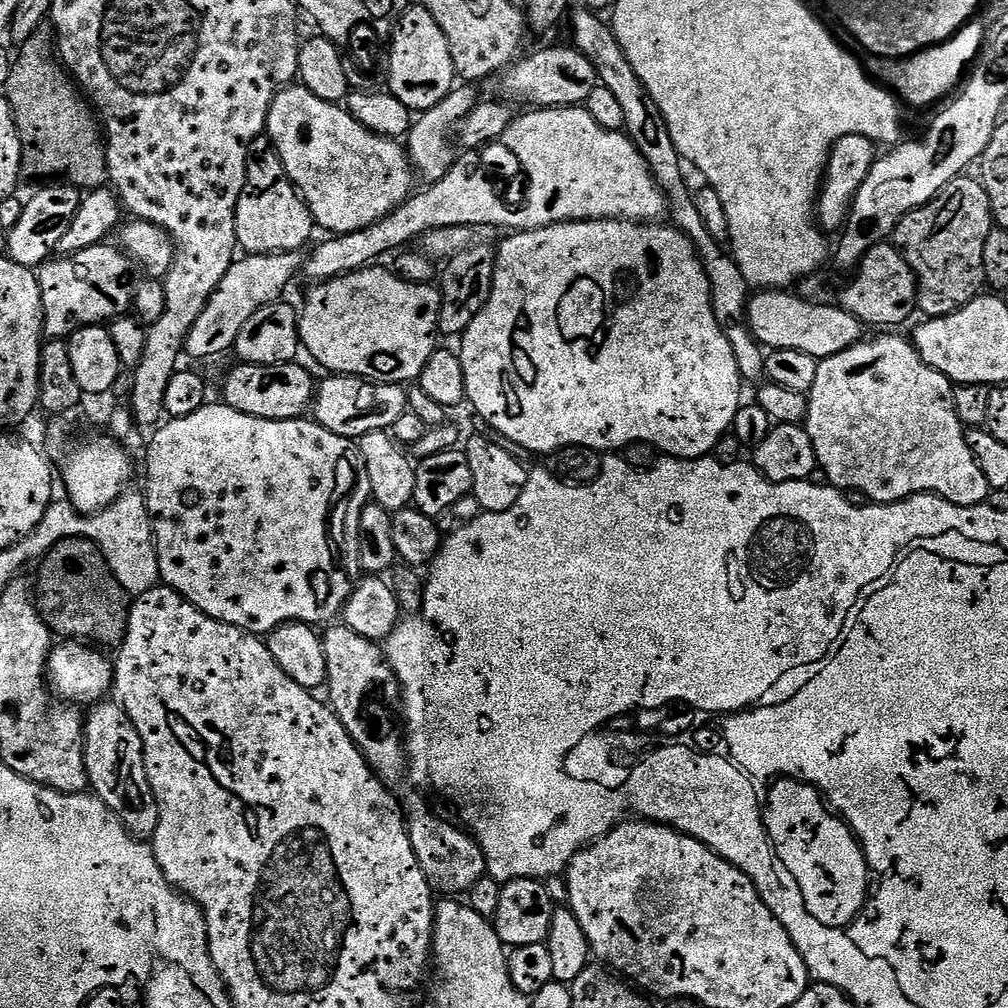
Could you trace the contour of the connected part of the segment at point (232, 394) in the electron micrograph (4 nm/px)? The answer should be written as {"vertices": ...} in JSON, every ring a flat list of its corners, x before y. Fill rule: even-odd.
{"vertices":[[237,363,237,368,228,372,224,380,223,403,238,410,242,414,250,414,254,418,267,420,299,420,304,412,313,407,318,387,317,381,300,365,290,364,246,364]]}

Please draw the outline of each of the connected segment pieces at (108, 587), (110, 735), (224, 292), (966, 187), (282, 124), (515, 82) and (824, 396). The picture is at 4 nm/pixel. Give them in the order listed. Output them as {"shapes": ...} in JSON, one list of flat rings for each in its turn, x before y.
{"shapes":[[[75,536,58,542,39,561,39,568,40,573,34,579,36,608,57,637,105,649,123,644,133,597,114,578,102,550,93,540]],[[101,702,87,713,84,726,84,753,91,791,109,807,133,838,148,842,158,830,160,815,154,790,146,774,144,743,119,703]],[[303,251,275,252,274,254,241,255,232,261,230,270,226,270,226,278,218,282,210,302,206,302,206,310,198,314,198,322,188,335,187,355,196,360,208,360,211,356,220,356,223,352,231,353,236,347,238,334,242,334,242,326,262,310,262,306,277,303,280,296,292,284,292,279,301,275,306,256]],[[965,174,950,181,929,204,906,214,894,233,895,247,916,275,919,311,928,318,954,314,985,287,982,253,994,221,983,184,970,177]],[[289,86,280,89,268,111,266,135,280,155,286,174,296,185,304,205,310,210,315,227,325,228,325,233,341,236,362,230,390,214,413,195,414,165,408,159,405,145,366,130,354,122,347,108,310,94,308,88]],[[540,48,533,56,526,56,517,59,503,73,504,81,500,84,499,95,505,101,517,100,518,103,528,104,524,106,531,106,536,110,571,108,583,105,590,98,590,90,596,88,598,81,594,66,590,66,590,58,586,58,577,48]],[[876,336,873,340,868,338,855,344,853,348,842,350,842,354,834,354,830,358,821,360,818,366,818,378,814,378,812,391,807,393,808,418,806,427,814,442,814,454,819,471,821,473,824,471,825,478,823,477,823,479,837,490,847,490,849,493,861,492,865,496,863,499,873,504,893,504,899,500,907,500,910,496,925,494,940,496,952,504,967,508,985,503,989,499,990,489,986,477,982,475,982,470,978,470,978,462,974,462,974,454,970,454,970,446,966,446,964,441,966,429,960,423,956,413,956,407,952,401,953,391,952,381,947,380,938,370,926,366,926,362,922,362,922,358,918,354,915,343,911,339,903,340,900,336]]]}

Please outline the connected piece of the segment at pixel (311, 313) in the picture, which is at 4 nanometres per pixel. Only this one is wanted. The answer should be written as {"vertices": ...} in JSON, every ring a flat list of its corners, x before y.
{"vertices":[[384,266,359,268,333,280,313,283,304,309,301,307,298,312,300,342,303,351,328,368,324,370,329,373,360,376,378,384,407,385,419,381,430,354,438,347,440,293,432,284,412,284,395,271,380,267]]}

